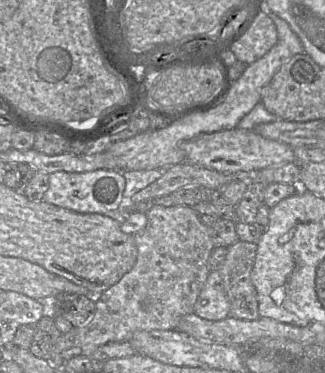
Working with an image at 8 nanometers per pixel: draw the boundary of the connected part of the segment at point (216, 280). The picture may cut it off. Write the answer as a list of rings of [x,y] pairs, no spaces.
[[[219,270],[209,273],[194,305],[194,314],[210,321],[219,321],[229,316],[230,302]]]

